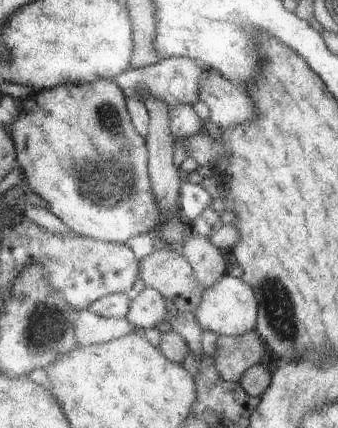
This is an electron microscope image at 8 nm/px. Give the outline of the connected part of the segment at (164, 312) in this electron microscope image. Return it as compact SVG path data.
M147 287L142 293L134 296L133 307L128 318L138 330L156 328L168 318L167 298L154 287Z

